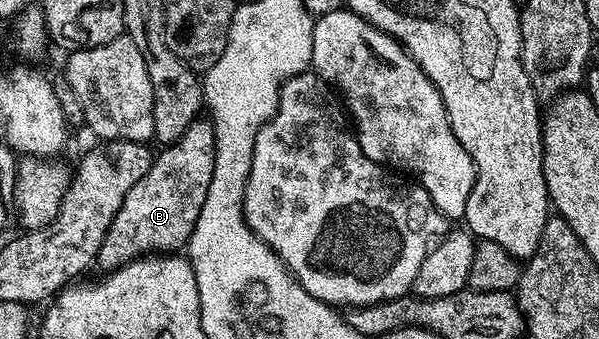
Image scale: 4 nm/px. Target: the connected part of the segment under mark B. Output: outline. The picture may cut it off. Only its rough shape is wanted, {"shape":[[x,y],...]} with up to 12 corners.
{"shape":[[198,118],[131,186],[95,264],[188,245],[215,170]]}

